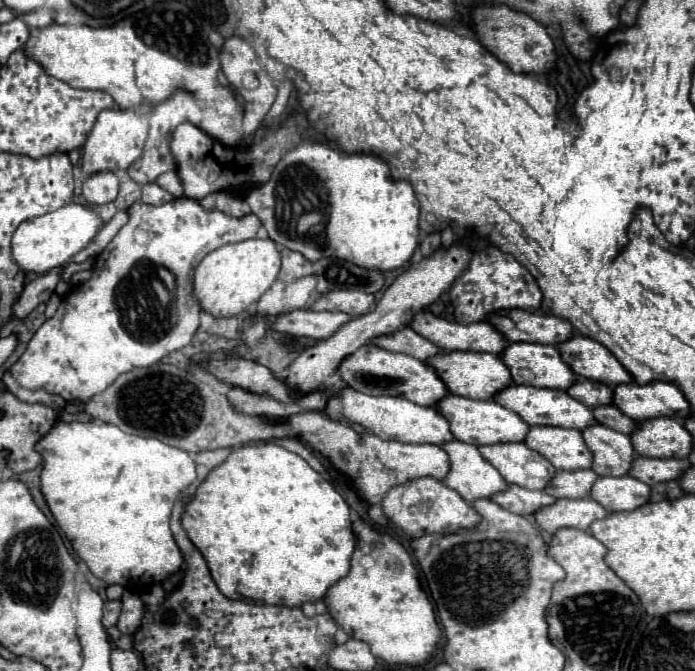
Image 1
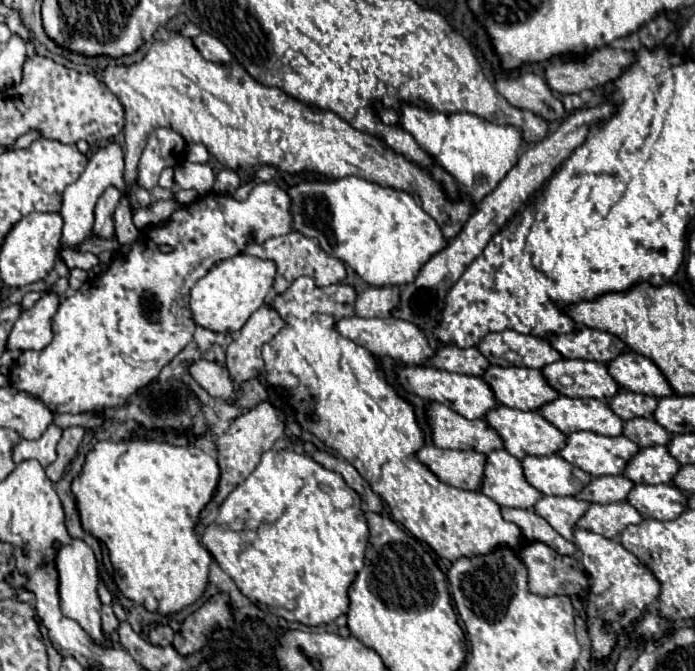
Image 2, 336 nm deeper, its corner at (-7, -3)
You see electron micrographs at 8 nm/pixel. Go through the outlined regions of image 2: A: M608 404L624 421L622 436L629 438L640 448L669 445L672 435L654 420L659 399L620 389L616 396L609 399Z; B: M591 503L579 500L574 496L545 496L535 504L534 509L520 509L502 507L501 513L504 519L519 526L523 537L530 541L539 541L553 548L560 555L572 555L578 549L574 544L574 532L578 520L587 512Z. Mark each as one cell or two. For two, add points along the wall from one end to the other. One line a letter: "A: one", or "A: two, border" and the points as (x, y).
A: two, border (653, 417), (637, 416), (624, 421)
B: two, border (534, 509), (537, 514), (541, 515), (564, 537), (573, 541)

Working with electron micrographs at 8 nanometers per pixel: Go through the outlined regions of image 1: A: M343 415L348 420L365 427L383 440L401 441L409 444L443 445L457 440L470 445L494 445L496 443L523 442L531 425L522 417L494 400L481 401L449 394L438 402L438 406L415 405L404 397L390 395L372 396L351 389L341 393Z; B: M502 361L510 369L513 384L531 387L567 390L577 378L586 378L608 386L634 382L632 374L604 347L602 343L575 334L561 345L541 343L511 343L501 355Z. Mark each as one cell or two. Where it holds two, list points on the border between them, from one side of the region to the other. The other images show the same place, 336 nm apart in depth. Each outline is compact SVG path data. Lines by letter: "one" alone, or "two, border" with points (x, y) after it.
A: two, border (437, 406), (436, 408), (446, 419), (449, 430), (455, 439)
B: two, border (557, 346), (561, 358), (577, 377)

